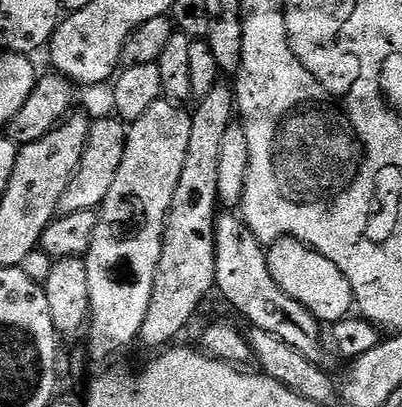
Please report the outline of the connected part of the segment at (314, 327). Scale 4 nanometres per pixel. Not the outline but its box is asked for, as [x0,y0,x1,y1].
[216,213,333,368]

